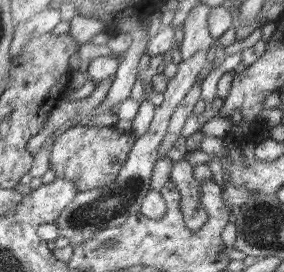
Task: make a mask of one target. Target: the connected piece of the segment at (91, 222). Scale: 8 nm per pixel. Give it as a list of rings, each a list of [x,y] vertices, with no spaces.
[[[208,51],[196,53],[192,58],[180,61],[176,74],[167,82],[166,91],[163,92],[164,100],[162,104],[155,108],[148,132],[135,140],[131,151],[128,153],[128,158],[124,161],[117,177],[106,186],[79,192],[56,220],[58,230],[60,230],[60,236],[68,238],[70,240],[70,246],[74,249],[76,246],[80,246],[82,242],[86,242],[90,236],[98,233],[99,230],[104,230],[104,228],[111,226],[118,226],[126,222],[129,216],[141,212],[143,198],[151,189],[150,181],[153,168],[159,159],[158,149],[162,141],[165,140],[170,117],[174,114],[176,108],[180,106],[186,93],[196,82],[199,70],[204,66],[206,54],[208,54]]]

